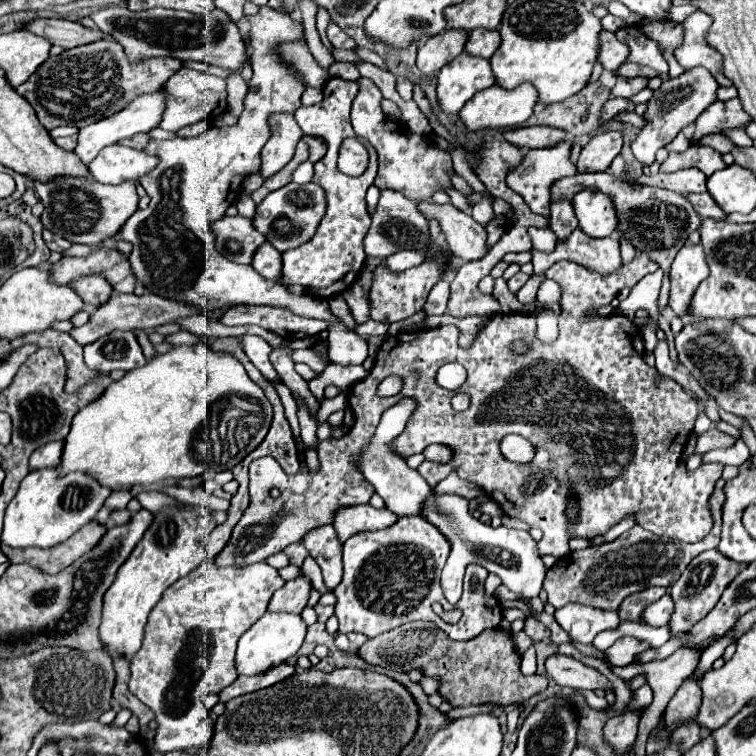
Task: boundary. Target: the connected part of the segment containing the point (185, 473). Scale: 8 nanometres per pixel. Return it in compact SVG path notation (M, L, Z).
M200 341L200 345L180 345L180 347L176 345L168 353L160 353L160 355L148 359L144 367L128 371L120 381L114 381L112 387L108 387L104 391L104 397L98 397L96 401L92 401L92 405L86 405L74 417L72 429L66 437L60 473L64 475L64 473L70 473L70 471L88 471L104 487L120 489L120 487L132 487L132 485L150 485L150 483L158 483L158 481L164 481L164 479L196 477L196 475L202 475L204 471L226 471L226 469L232 469L236 463L240 463L250 451L254 451L262 443L262 439L266 437L266 433L270 429L270 423L272 423L272 405L270 405L270 401L266 399L262 389L254 381L250 381L250 377L246 375L244 365L236 357L232 357L230 353L212 351L204 341Z

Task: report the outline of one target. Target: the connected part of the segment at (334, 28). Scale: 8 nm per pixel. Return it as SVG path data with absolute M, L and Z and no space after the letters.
M334 23L328 25L328 39L334 47L340 47L340 49L356 49L356 43Z

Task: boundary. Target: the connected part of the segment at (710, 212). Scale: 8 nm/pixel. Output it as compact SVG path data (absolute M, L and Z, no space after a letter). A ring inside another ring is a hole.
M690 193L686 197L694 205L694 209L696 209L698 215L712 217L712 219L720 219L720 221L726 221L728 219L728 215L720 207L716 207L716 201L712 199L710 193L700 193L700 195L698 193Z

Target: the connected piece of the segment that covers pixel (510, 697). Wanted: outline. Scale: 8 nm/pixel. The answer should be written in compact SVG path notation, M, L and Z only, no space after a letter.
M414 621L388 633L382 633L374 639L368 639L356 649L356 655L368 665L384 667L390 671L410 673L412 669L420 669L426 677L438 677L438 691L442 699L448 701L452 707L486 703L506 707L530 699L532 695L544 691L548 685L548 679L544 675L536 673L524 677L520 673L522 657L514 647L512 633L500 627L486 629L484 633L480 633L480 637L474 637L472 641L452 641L434 623Z

